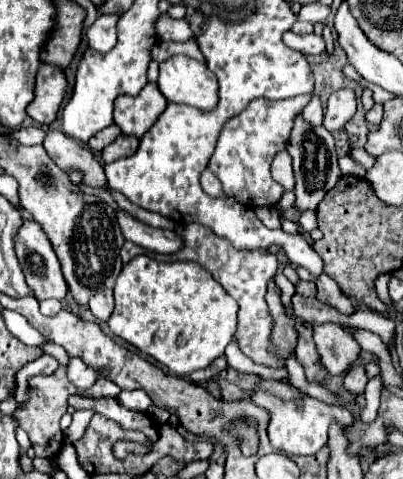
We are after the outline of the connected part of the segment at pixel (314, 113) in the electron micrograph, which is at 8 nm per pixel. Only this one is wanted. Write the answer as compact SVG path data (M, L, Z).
M315 93L313 99L309 101L309 105L303 109L303 117L307 119L307 123L321 125L321 121L323 121L323 107L321 107L321 95L319 93Z

